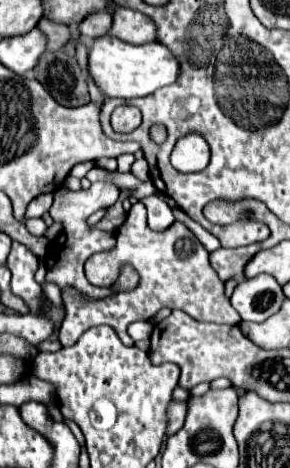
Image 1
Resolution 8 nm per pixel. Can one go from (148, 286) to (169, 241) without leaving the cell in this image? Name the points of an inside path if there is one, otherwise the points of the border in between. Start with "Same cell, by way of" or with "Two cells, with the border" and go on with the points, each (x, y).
Same cell, by way of (152, 269)

